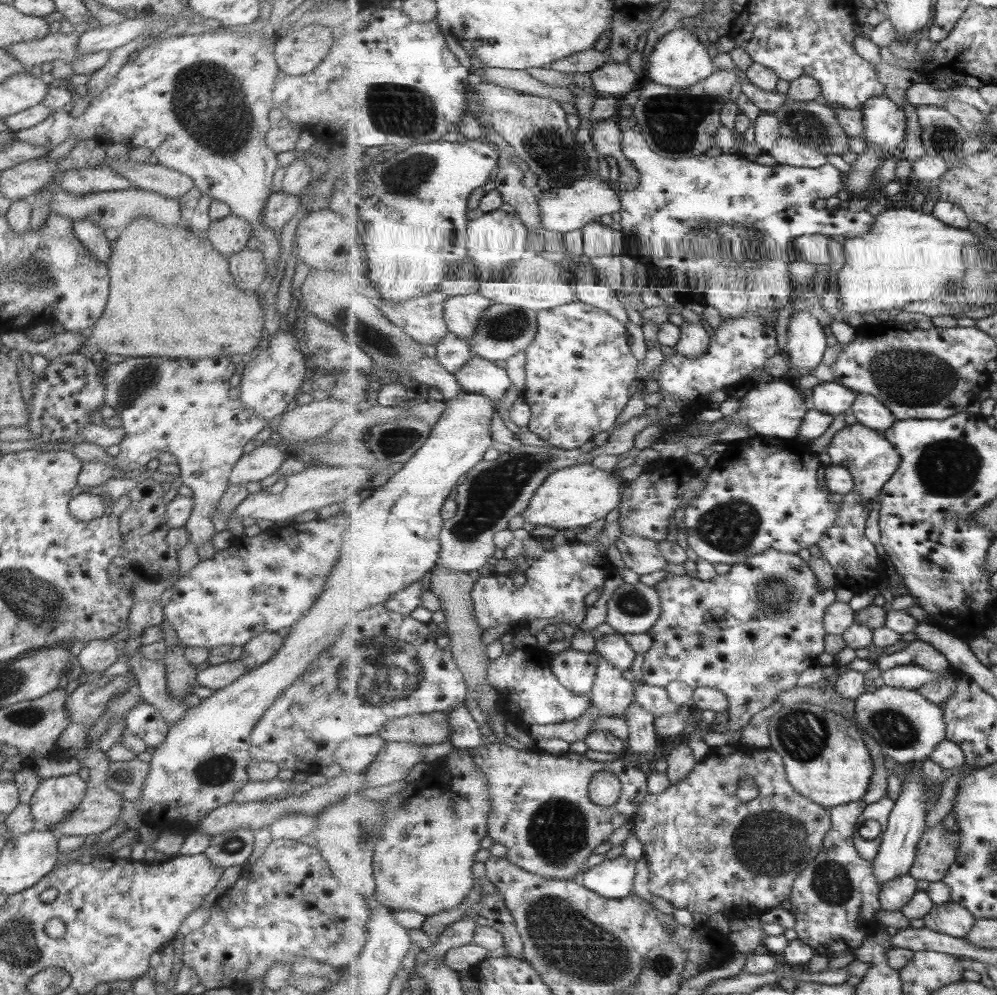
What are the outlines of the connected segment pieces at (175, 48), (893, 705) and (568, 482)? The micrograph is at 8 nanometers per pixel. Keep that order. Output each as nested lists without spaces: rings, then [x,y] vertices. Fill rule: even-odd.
[[[270,28],[263,29],[255,33],[255,35],[249,34],[248,32],[237,31],[233,33],[218,33],[217,29],[215,29],[196,35],[176,35],[161,39],[138,50],[137,53],[133,53],[132,57],[123,64],[120,70],[117,71],[117,74],[109,81],[107,88],[104,88],[93,100],[89,101],[81,115],[71,117],[69,113],[63,110],[52,112],[47,118],[41,120],[41,122],[15,132],[15,141],[27,142],[27,144],[33,144],[33,146],[41,146],[41,148],[45,148],[47,152],[63,143],[67,137],[73,137],[77,142],[81,142],[81,140],[98,140],[104,144],[115,143],[128,145],[133,148],[145,147],[149,149],[149,151],[156,156],[157,163],[160,166],[185,174],[193,181],[194,188],[197,188],[197,190],[206,194],[206,196],[209,196],[212,200],[227,204],[227,207],[234,216],[243,218],[245,222],[250,225],[252,228],[252,244],[255,247],[259,247],[259,250],[261,250],[264,256],[264,263],[267,266],[267,272],[270,273],[271,278],[274,278],[277,271],[275,264],[277,265],[279,256],[279,239],[277,240],[275,238],[273,229],[266,228],[266,226],[261,223],[261,218],[263,218],[263,208],[265,208],[265,204],[267,204],[267,198],[273,193],[271,191],[273,174],[277,168],[280,167],[276,154],[273,153],[264,142],[265,134],[271,127],[268,112],[269,109],[274,106],[272,101],[272,88],[275,80],[278,78],[279,74],[281,74],[274,59],[273,44],[275,40],[276,37],[273,35]]]
[[[884,685],[875,692],[865,692],[855,701],[856,722],[879,741],[891,762],[907,764],[929,759],[940,742],[947,739],[947,725],[941,705],[922,696],[918,690],[903,690]]]
[[[591,462],[565,467],[545,479],[521,515],[537,528],[549,526],[558,530],[573,530],[589,526],[607,516],[613,508],[619,507],[623,494],[621,487],[626,487],[626,481],[618,477],[617,472],[595,468]]]

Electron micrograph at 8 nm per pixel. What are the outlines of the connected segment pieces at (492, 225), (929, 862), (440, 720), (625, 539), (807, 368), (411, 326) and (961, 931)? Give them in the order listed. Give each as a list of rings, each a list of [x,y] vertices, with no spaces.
[[[503,210],[482,214],[468,224],[468,254],[476,265],[499,266],[517,262],[523,258],[525,250],[529,249],[530,237],[527,229],[518,214],[513,216]]]
[[[940,822],[932,829],[926,829],[919,841],[916,861],[911,867],[910,875],[929,883],[942,881],[950,866],[957,861],[959,845],[957,831],[947,833]]]
[[[415,713],[414,715],[405,715],[401,718],[390,720],[390,722],[378,732],[378,735],[390,743],[411,741],[426,745],[441,744],[441,742],[445,742],[446,740],[450,742],[450,726],[446,713]]]
[[[622,534],[615,544],[626,567],[636,574],[653,574],[667,568],[667,560],[659,550],[659,541],[639,535]]]
[[[809,311],[791,314],[787,327],[787,355],[792,358],[791,380],[807,376],[821,364],[827,344],[825,328]]]
[[[438,292],[403,302],[395,302],[389,299],[378,300],[378,305],[385,312],[386,317],[399,325],[403,330],[420,344],[436,344],[450,331],[446,324],[445,302],[447,298]]]
[[[951,901],[934,905],[923,920],[925,926],[937,932],[944,932],[957,938],[966,938],[968,934],[971,934],[978,918],[975,918],[968,908]]]

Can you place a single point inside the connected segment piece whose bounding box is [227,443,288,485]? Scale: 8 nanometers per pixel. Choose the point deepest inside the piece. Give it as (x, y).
(263, 460)

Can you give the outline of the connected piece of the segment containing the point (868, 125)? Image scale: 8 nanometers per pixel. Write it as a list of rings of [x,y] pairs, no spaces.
[[[886,94],[869,99],[861,108],[865,138],[869,145],[885,151],[885,157],[898,153],[904,146],[907,133],[906,112]]]

